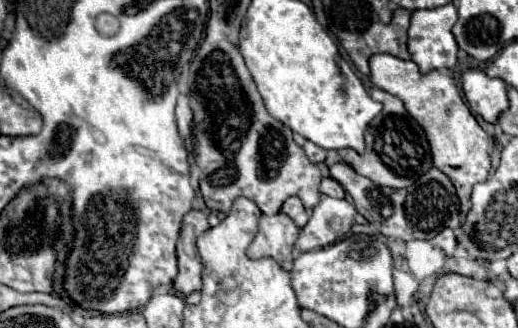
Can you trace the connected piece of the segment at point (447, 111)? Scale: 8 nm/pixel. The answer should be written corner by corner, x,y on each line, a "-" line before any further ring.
379,53
369,59
369,79
375,87
399,97
405,103
409,115
423,127
429,141
433,165
443,171
455,185
457,197
461,201
461,215
465,217
471,209
469,197
473,185
485,181
491,169
491,137
481,129
469,107
463,103
453,79
439,71
423,75
413,61
403,61
387,53

